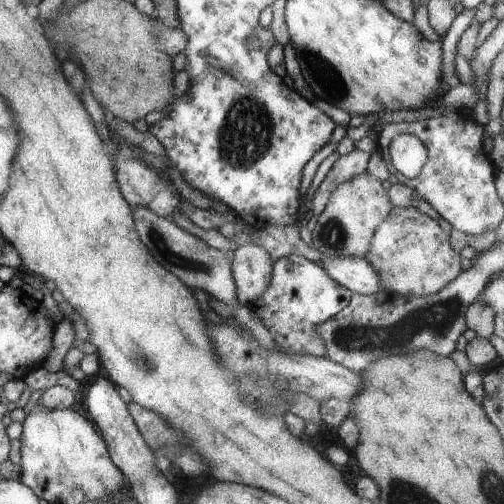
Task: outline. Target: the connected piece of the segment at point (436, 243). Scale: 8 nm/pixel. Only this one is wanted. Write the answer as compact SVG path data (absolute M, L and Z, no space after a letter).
M392 206L388 216L372 234L368 254L370 266L380 276L384 291L408 298L440 292L462 271L461 254L452 248L447 226L416 208Z

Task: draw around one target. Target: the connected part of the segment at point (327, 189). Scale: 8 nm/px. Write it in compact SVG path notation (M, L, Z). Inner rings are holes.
M355 149L351 154L346 156L341 155L330 168L330 172L326 174L326 178L322 180L320 188L316 190L313 197L314 215L320 216L322 210L325 210L325 205L328 203L328 198L334 193L334 190L344 182L348 182L350 178L367 172L371 154Z

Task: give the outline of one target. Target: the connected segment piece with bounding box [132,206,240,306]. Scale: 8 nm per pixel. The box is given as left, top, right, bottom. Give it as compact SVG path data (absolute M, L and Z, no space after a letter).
M132 206L132 219L136 224L136 232L140 240L148 246L152 256L186 286L192 290L203 290L208 296L226 305L240 305L236 298L236 282L232 276L231 253L211 248L190 232L179 228L169 218L160 218L158 214L150 212L150 208Z

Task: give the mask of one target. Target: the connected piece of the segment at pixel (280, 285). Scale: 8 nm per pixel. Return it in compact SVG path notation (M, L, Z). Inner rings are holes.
M291 255L274 261L270 286L249 308L282 350L326 358L326 346L316 332L316 326L339 314L348 306L352 296L344 286L328 277L318 263Z

